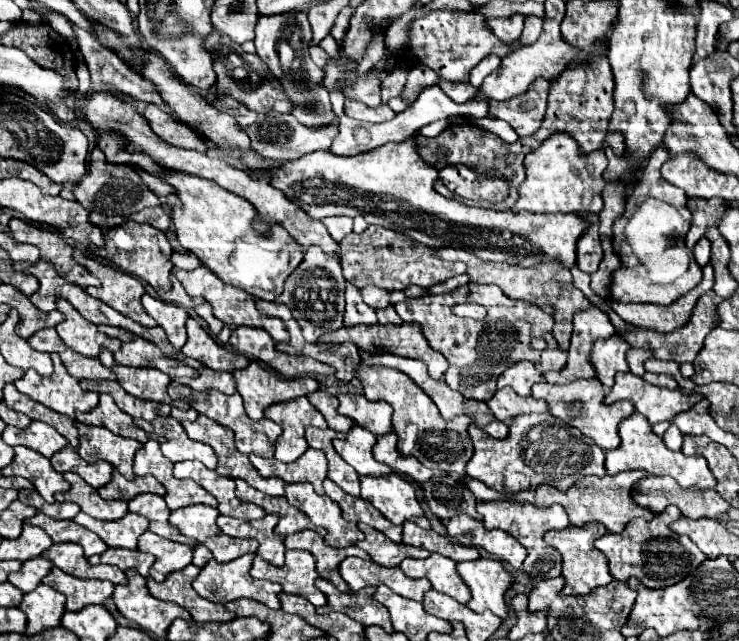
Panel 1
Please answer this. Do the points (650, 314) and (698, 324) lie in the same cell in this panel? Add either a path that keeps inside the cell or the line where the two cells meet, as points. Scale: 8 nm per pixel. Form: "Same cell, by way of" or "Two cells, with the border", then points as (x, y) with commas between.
Two cells, with the border (636, 328), (648, 329), (657, 333), (672, 333), (683, 328), (689, 322), (696, 304)

